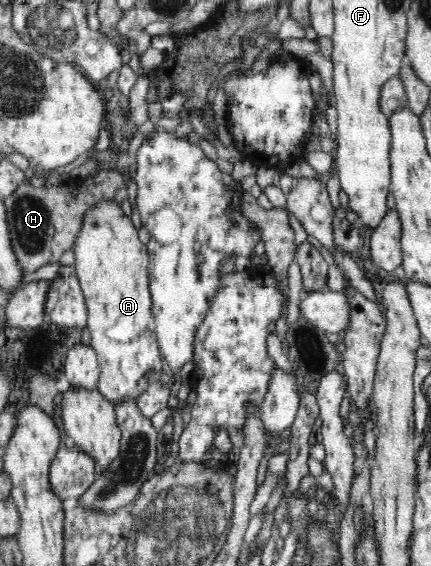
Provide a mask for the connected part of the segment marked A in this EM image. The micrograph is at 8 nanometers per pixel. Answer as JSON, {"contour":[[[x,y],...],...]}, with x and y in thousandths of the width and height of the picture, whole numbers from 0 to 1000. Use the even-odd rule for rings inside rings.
{"contour":[[[230,355],[193,383],[193,398],[174,422],[174,475],[195,519],[204,548],[202,578],[211,587],[211,611],[232,640],[227,689],[265,717],[295,701],[318,705],[371,663],[378,652],[371,615],[362,602],[353,523],[346,495],[346,445],[318,417],[318,405],[304,385],[285,378],[281,360],[269,355]]]}

